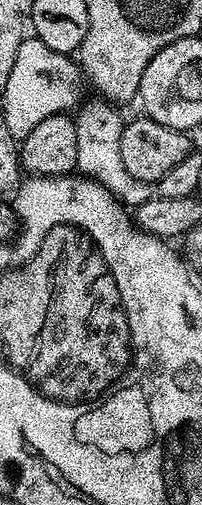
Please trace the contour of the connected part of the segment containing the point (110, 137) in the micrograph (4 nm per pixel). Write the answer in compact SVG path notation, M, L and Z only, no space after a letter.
M94 98L84 101L76 111L74 122L77 126L77 164L76 169L88 179L92 179L110 190L112 196L120 203L134 208L145 201L152 199L154 187L140 179L133 178L125 167L121 157L121 134L123 133L124 119L110 103Z

